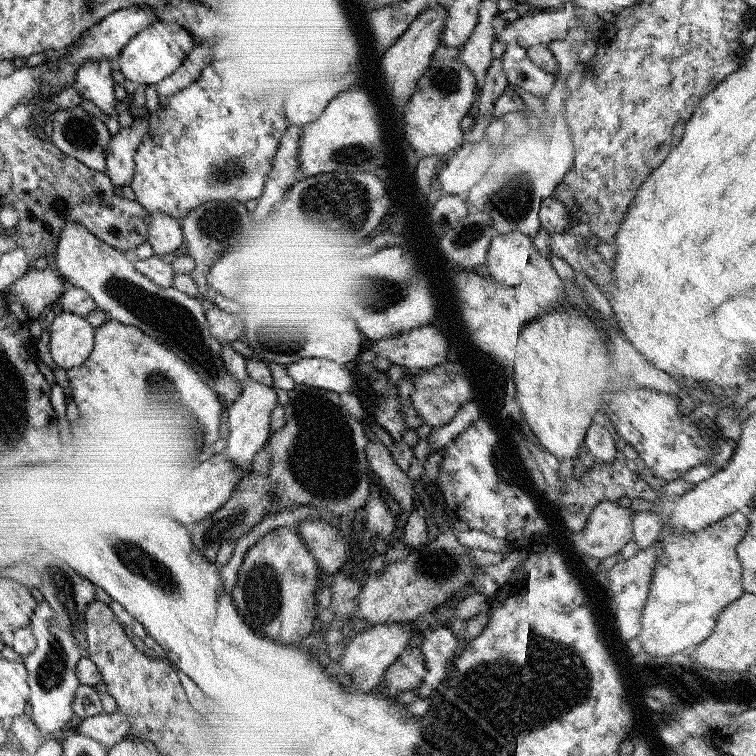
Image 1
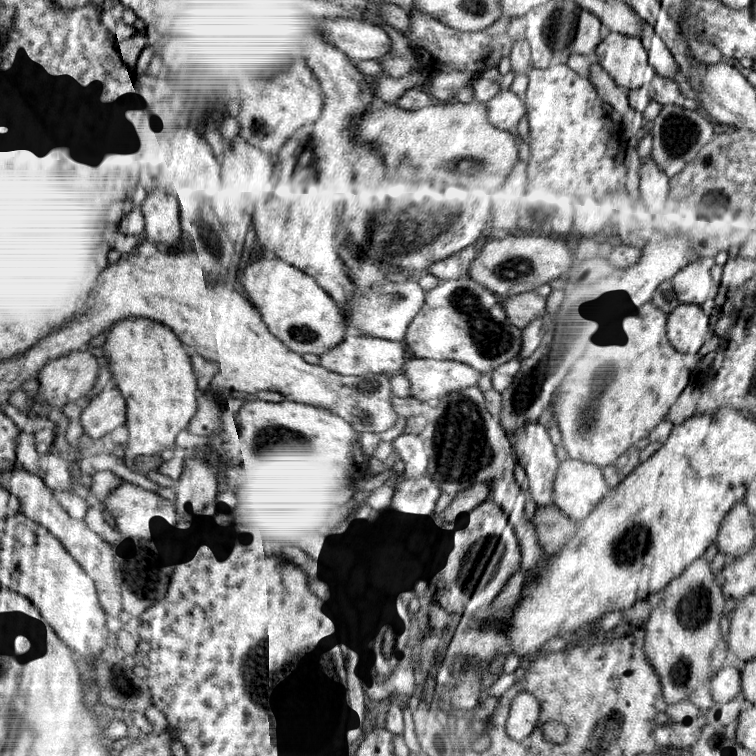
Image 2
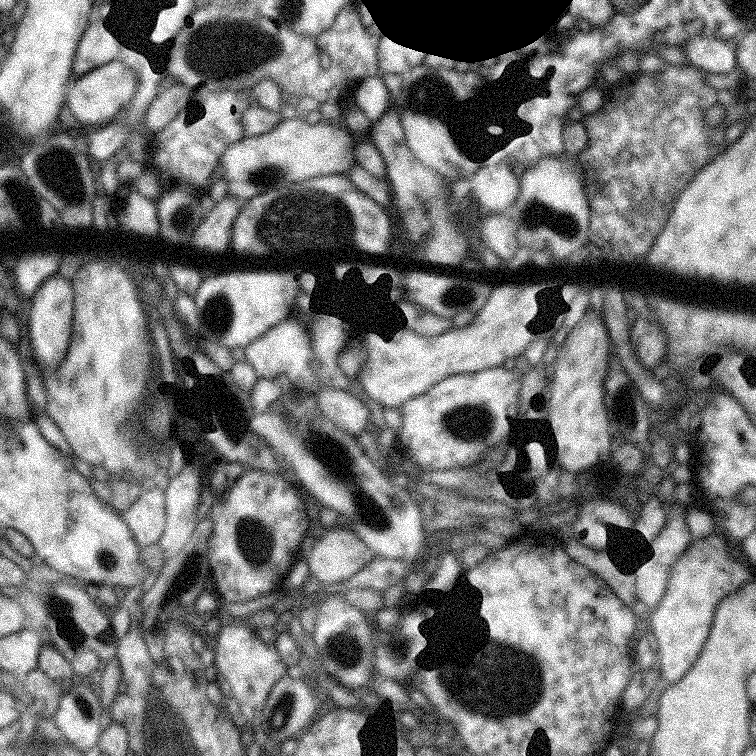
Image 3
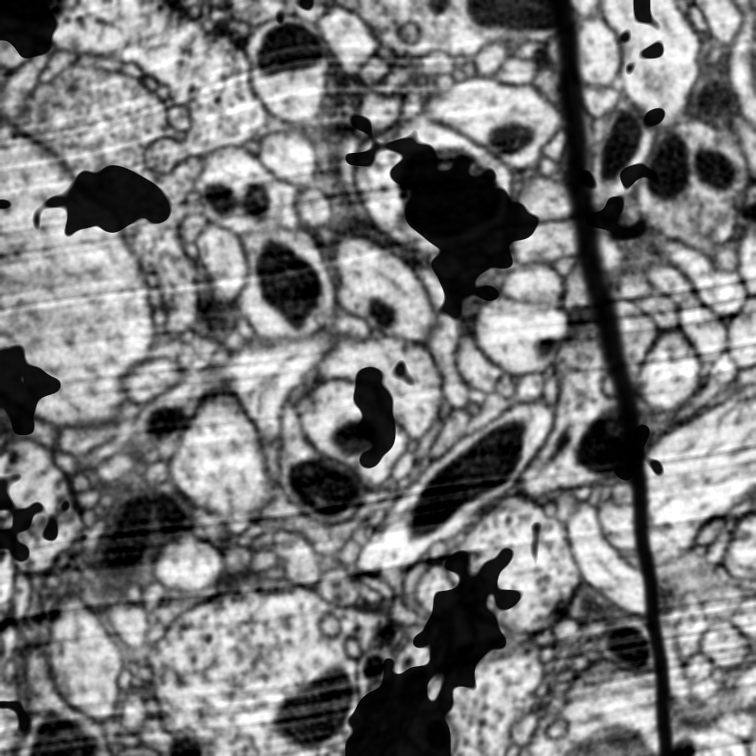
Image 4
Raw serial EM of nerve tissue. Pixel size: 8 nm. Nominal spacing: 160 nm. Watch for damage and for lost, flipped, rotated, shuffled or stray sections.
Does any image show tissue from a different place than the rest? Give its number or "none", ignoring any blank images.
none

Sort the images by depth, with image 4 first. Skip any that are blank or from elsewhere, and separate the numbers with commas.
4, 3, 2, 1

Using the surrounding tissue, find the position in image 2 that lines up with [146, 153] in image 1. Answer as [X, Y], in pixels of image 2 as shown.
[630, 153]

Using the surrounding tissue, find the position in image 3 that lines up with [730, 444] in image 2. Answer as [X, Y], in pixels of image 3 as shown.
[5, 486]

